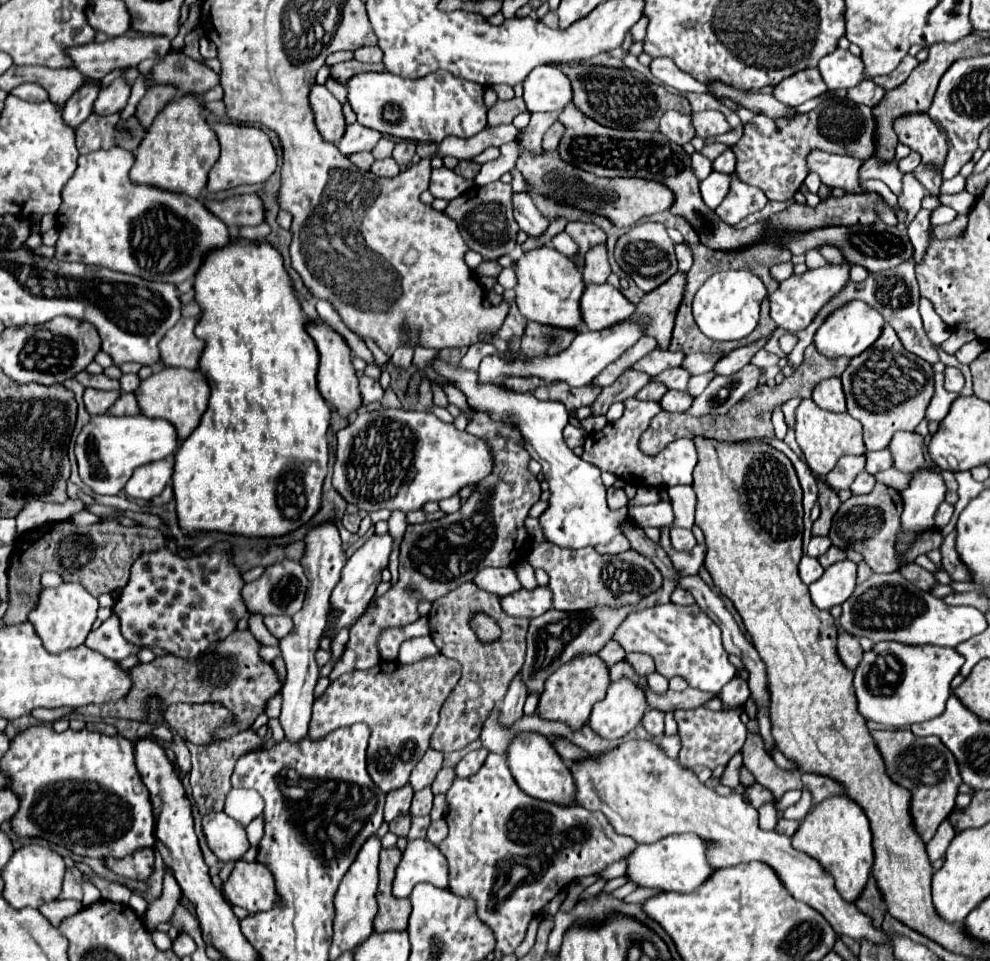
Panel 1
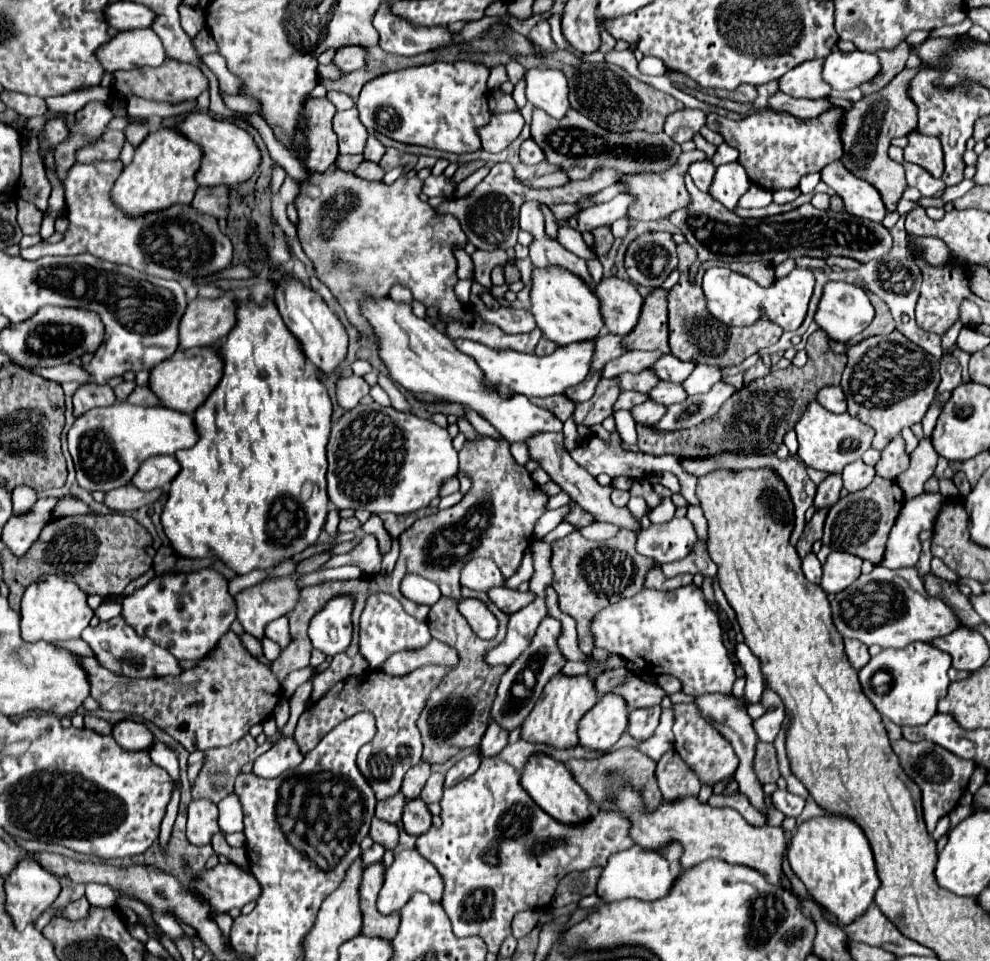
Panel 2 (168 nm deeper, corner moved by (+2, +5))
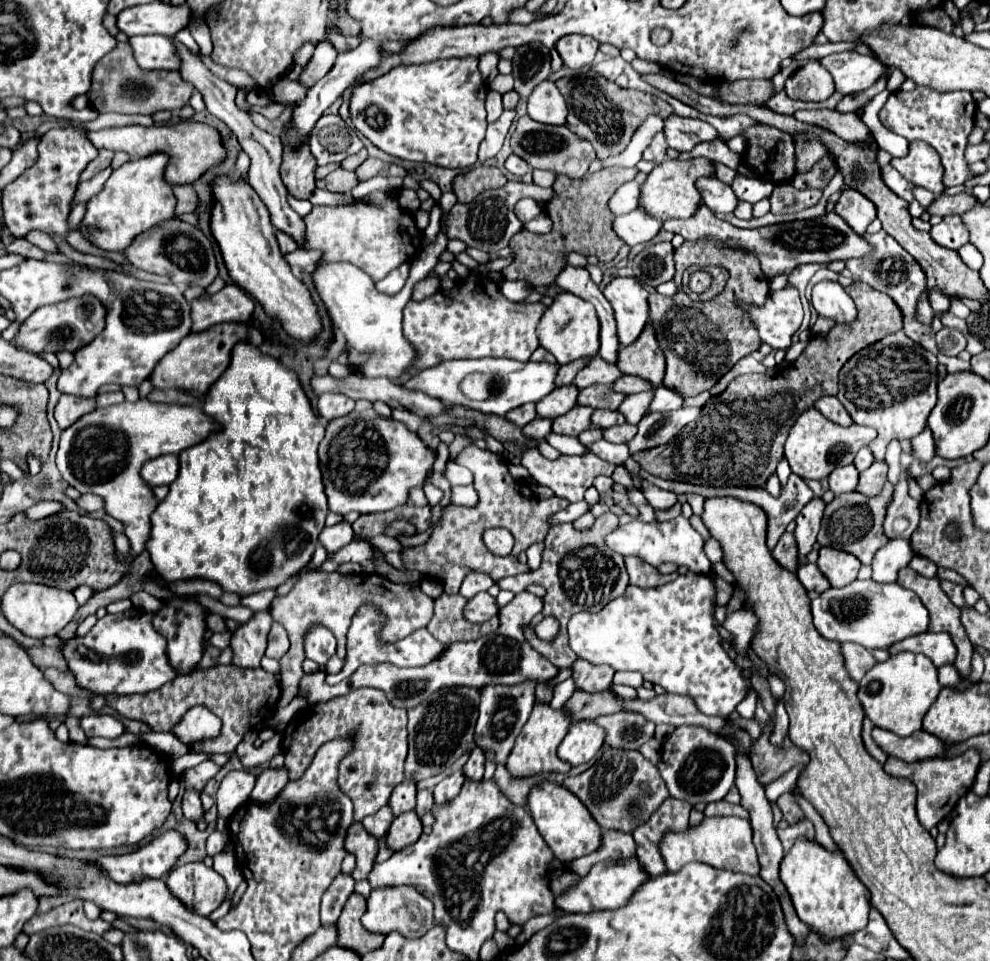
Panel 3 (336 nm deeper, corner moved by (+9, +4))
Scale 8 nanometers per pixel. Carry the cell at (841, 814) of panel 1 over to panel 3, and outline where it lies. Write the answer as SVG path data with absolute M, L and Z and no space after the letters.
M797 837L791 851L781 861L781 881L785 883L799 919L813 927L823 939L847 937L867 925L869 889L859 881L841 849L829 851L813 839Z

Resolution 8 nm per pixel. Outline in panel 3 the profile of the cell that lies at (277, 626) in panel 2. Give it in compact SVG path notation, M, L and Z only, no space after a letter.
M273 623L269 631L269 643L267 643L265 655L273 659L281 659L287 651L289 651L289 639L285 635L285 629L279 623Z

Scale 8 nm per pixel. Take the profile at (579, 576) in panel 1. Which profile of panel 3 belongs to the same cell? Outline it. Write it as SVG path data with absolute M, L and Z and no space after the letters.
M605 513L597 517L597 523L589 531L577 531L571 523L551 527L545 537L545 551L543 551L541 567L537 571L529 571L529 573L522 573L515 577L505 577L497 583L501 589L513 591L513 593L525 591L525 587L531 583L543 585L547 589L547 595L543 597L543 615L555 615L561 621L561 631L553 643L545 643L537 639L531 629L525 631L525 635L529 637L531 645L543 657L547 657L555 667L571 667L571 663L577 659L567 639L569 619L579 611L603 609L609 601L621 597L629 585L629 573L627 573L623 555L617 555L605 543L605 535L613 533L613 529L617 527L619 527L619 519L615 513Z

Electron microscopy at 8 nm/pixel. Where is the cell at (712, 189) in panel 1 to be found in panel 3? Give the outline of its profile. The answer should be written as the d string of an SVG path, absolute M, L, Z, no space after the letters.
M735 175L731 189L735 191L737 199L749 201L749 203L757 203L759 199L765 199L771 195L773 191L773 183L765 181L765 179L757 179L757 177L745 177L745 175Z

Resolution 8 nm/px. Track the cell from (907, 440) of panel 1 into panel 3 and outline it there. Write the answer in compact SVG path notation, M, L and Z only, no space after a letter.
M875 461L869 469L865 469L859 477L859 485L857 491L865 493L865 495L877 495L881 491L881 487L887 481L887 463L885 461Z

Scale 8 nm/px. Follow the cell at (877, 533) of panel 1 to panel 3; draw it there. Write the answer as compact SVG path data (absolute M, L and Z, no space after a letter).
M889 481L875 497L865 497L863 493L857 493L857 491L837 495L825 507L821 529L817 535L817 543L821 547L833 547L839 551L847 551L847 553L855 555L863 565L871 565L871 559L877 553L877 549L889 541L883 533L883 519L885 519L887 503L889 503L891 495L893 495L893 485Z

